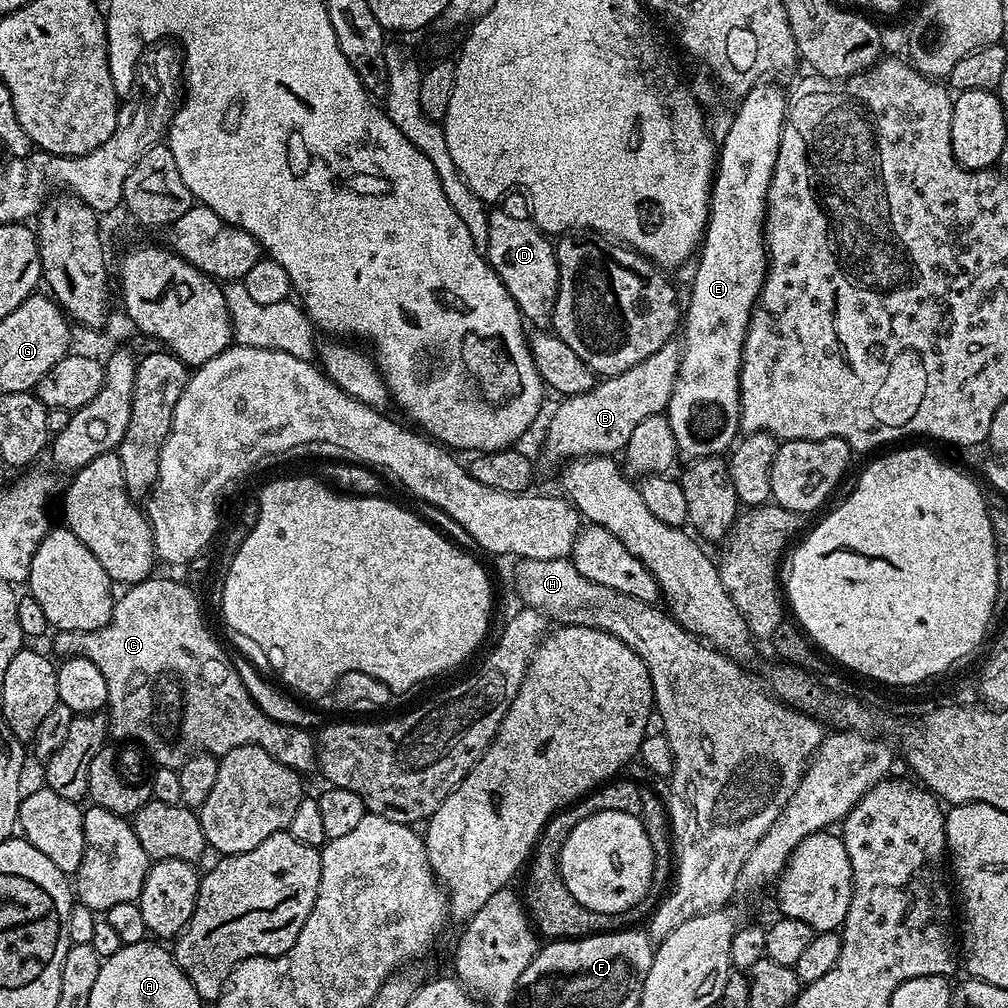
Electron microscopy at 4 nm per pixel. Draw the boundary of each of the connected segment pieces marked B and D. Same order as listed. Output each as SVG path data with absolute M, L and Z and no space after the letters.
M672 342L663 344L650 358L638 362L638 366L601 379L582 394L563 397L548 420L548 433L544 436L545 458L567 462L581 456L623 453L634 426L646 418L661 415L668 407L680 365L681 349L674 345Z
M495 211L488 213L488 265L498 274L510 298L514 298L525 321L533 329L547 329L552 322L552 311L558 294L558 262L553 241L531 219L523 220L522 217L511 216L508 212Z

